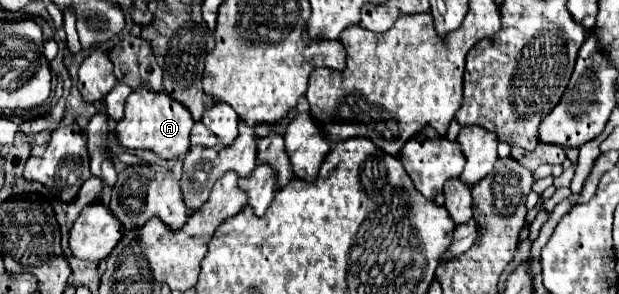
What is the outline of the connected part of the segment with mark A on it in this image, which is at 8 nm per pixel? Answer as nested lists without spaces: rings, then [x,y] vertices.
[[[138,87],[126,99],[126,115],[116,125],[116,135],[124,147],[130,149],[150,149],[156,151],[162,159],[184,157],[190,151],[190,131],[194,127],[192,115],[182,103],[168,97],[168,93],[148,91],[148,87]]]

